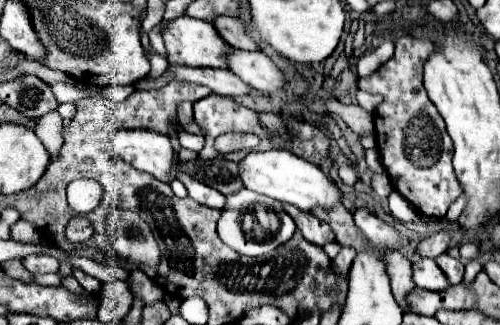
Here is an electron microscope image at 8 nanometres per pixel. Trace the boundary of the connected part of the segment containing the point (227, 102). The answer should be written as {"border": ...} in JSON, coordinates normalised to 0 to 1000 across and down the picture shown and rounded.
{"border":[[[420,289],[420,295],[388,314],[388,375],[404,400],[412,400],[412,443],[396,468],[396,480],[404,492],[448,480],[428,455],[428,431],[452,406],[504,406],[524,425],[524,437],[520,437],[524,462],[544,455],[540,412],[532,394],[520,388],[516,351],[500,332],[488,332],[488,326],[464,314],[460,302]]]}

